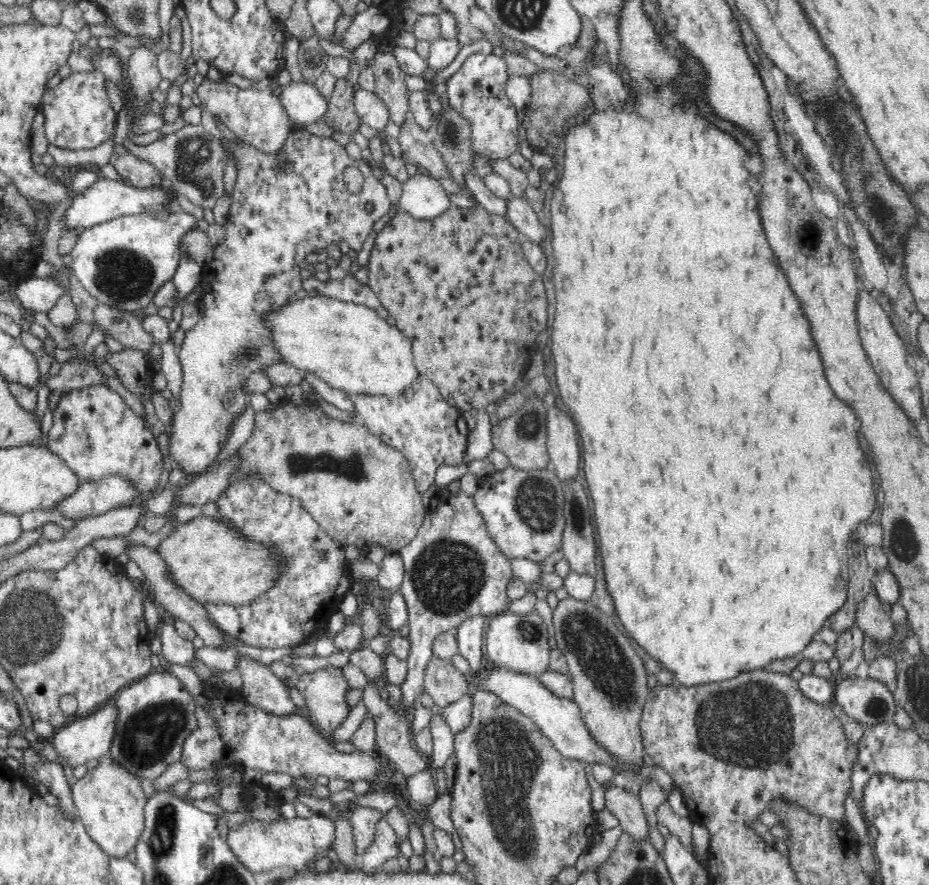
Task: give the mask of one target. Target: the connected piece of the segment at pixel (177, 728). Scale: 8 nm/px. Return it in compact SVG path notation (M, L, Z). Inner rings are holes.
M152 671L138 681L124 687L115 697L119 718L109 756L120 763L136 778L154 781L165 772L170 764L182 759L182 752L187 737L199 728L196 717L196 701L182 685L182 681L171 672Z

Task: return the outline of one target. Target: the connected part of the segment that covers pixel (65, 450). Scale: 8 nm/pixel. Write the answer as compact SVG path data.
M104 384L74 389L60 398L47 442L46 447L64 460L81 482L124 475L140 489L143 499L158 493L159 485L165 486L159 482L164 468L152 429L146 427L144 419L126 405L120 394Z

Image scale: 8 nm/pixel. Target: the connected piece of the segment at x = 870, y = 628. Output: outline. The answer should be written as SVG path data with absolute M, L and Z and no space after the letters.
M872 586L869 593L857 606L855 625L864 631L864 636L874 641L886 641L894 634L890 614L884 610L883 602Z

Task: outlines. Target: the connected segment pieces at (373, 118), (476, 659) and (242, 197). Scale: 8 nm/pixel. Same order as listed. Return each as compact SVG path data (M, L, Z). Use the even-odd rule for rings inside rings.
M360 88L355 92L353 103L361 122L377 131L384 130L389 120L389 112L375 92Z
M472 616L455 630L458 652L469 662L471 672L476 672L482 666L482 646L484 646L484 626L489 618Z
M304 128L295 129L289 136L286 146L281 150L280 156L272 156L272 154L259 151L257 148L250 146L247 142L242 144L228 142L224 137L220 140L222 148L224 148L227 156L234 157L236 159L236 165L238 165L238 172L236 172L236 182L231 194L232 203L227 214L227 221L225 224L225 238L224 242L220 245L216 245L214 248L214 260L210 262L210 266L215 268L204 268L202 271L202 277L200 286L203 291L203 295L200 298L200 306L202 310L202 318L190 329L185 332L182 344L178 347L178 355L180 363L182 364L182 385L179 392L179 409L173 414L171 425L168 428L170 431L170 437L168 440L168 450L171 458L174 458L176 464L182 472L186 474L198 474L198 472L206 472L206 468L218 460L218 452L224 448L226 444L226 436L230 432L230 426L232 422L242 414L246 404L248 402L249 394L246 393L246 383L250 374L262 371L266 366L270 367L277 363L283 363L278 349L274 347L274 341L272 341L272 331L268 329L268 325L264 325L264 316L278 311L283 308L287 303L291 302L292 297L300 290L303 289L303 282L300 276L300 263L309 260L312 256L312 252L319 252L326 249L330 244L338 245L341 241L348 244L350 249L358 252L362 249L365 240L373 230L374 223L380 219L384 214L388 214L390 210L390 199L386 196L386 188L382 185L381 181L374 177L372 173L372 167L369 163L364 162L363 159L353 159L350 157L344 146L341 146L337 141L334 141L332 137L320 138L316 135L310 134ZM348 166L357 166L363 176L364 183L362 189L358 193L351 193L344 185L344 170Z

